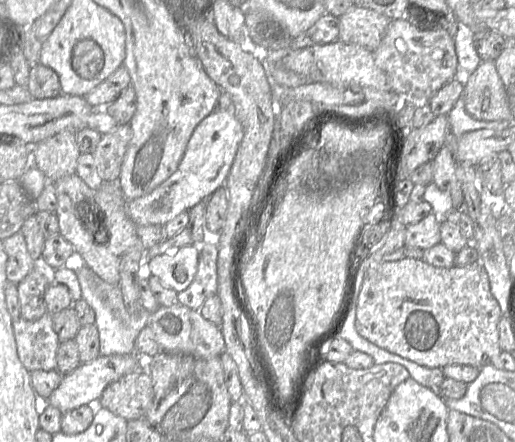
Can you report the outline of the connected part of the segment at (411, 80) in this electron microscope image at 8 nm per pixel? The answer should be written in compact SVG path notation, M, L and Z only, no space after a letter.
M406 18L391 20L379 46L372 51L375 64L385 73L392 91L399 95L399 110L406 103L424 106L458 73L455 41L445 28L420 29Z

